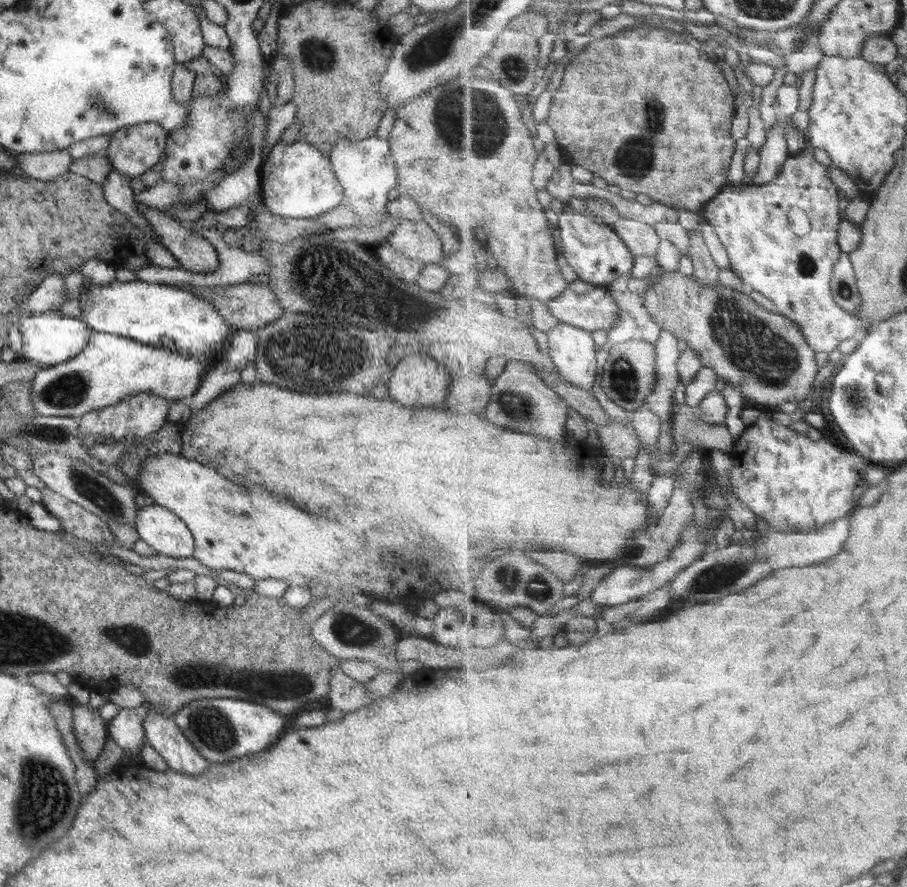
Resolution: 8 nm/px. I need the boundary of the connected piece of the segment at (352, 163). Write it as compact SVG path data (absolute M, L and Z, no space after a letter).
M340 136L336 144L330 148L328 158L342 186L342 202L349 205L350 211L358 218L358 224L354 228L363 230L377 226L381 222L380 216L385 213L385 204L389 202L386 199L387 192L397 187L397 170L388 149L388 142L376 136L355 141Z

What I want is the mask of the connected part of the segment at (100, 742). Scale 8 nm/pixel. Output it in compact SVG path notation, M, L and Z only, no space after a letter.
M73 704L71 714L75 738L82 750L84 761L92 763L108 738L105 734L105 722L99 717L97 710L87 704Z

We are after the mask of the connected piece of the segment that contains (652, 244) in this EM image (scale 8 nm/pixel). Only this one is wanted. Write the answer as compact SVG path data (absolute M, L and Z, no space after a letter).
M621 217L611 227L628 245L634 256L656 258L662 238L657 234L654 225L632 218Z

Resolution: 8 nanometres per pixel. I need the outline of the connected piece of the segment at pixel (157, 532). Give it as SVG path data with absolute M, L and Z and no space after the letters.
M153 503L138 510L134 522L138 537L169 558L192 556L194 540L185 523L175 514Z

